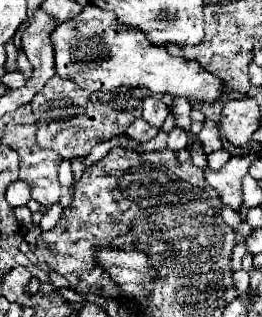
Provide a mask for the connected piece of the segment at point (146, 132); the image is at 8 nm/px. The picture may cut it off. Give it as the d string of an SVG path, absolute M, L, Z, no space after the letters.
M138 118L138 120L126 130L126 134L128 134L130 138L136 138L136 140L140 140L140 142L148 142L148 140L152 140L158 132L160 132L160 130L158 130L156 126L146 124L144 118Z

